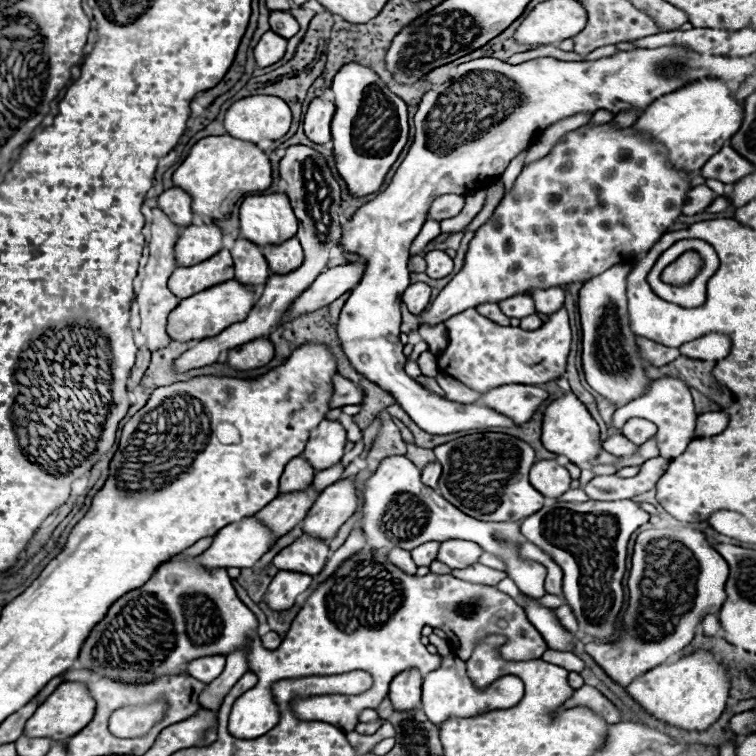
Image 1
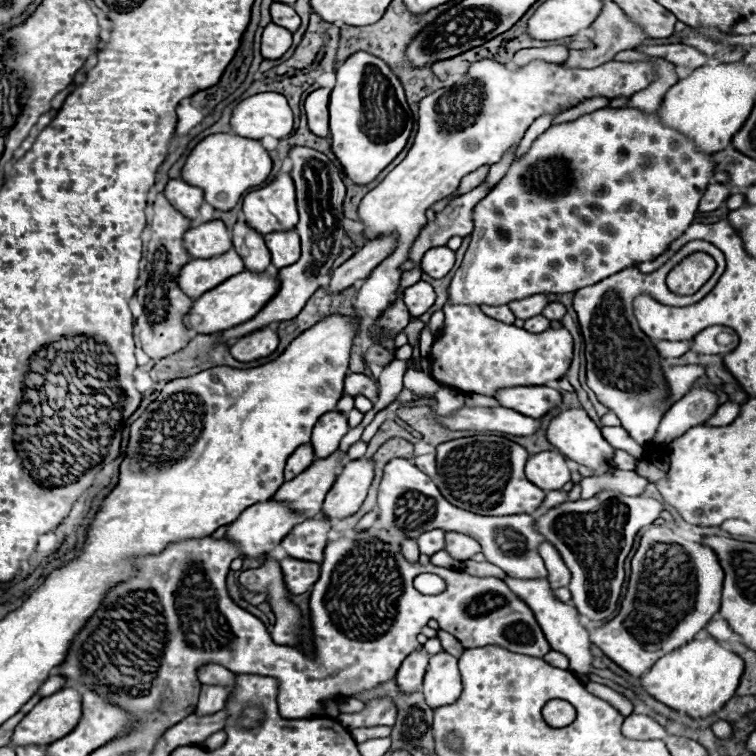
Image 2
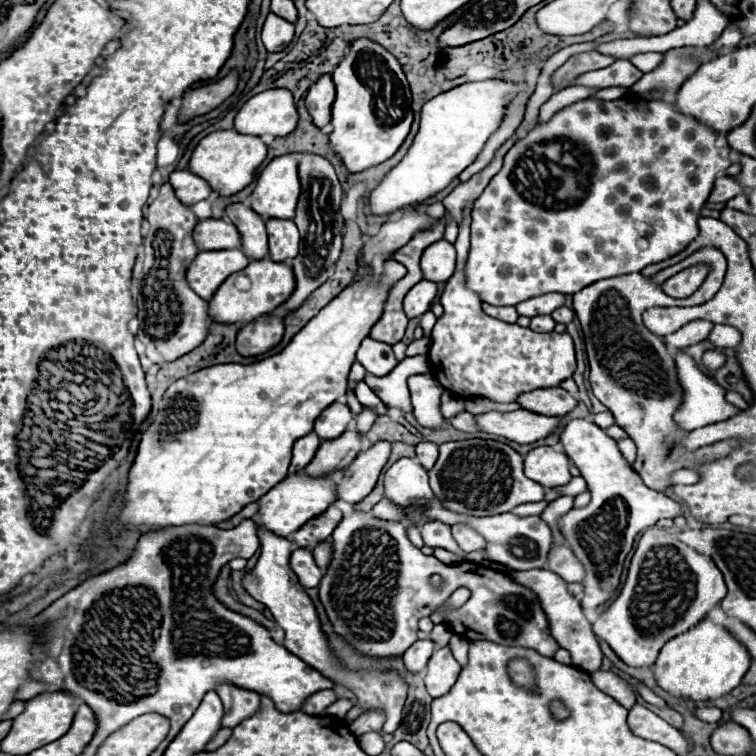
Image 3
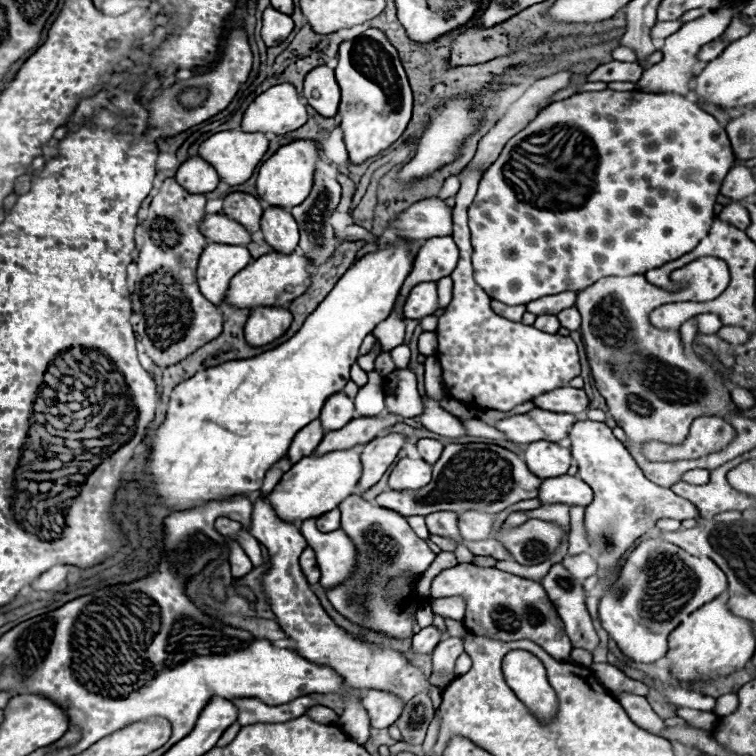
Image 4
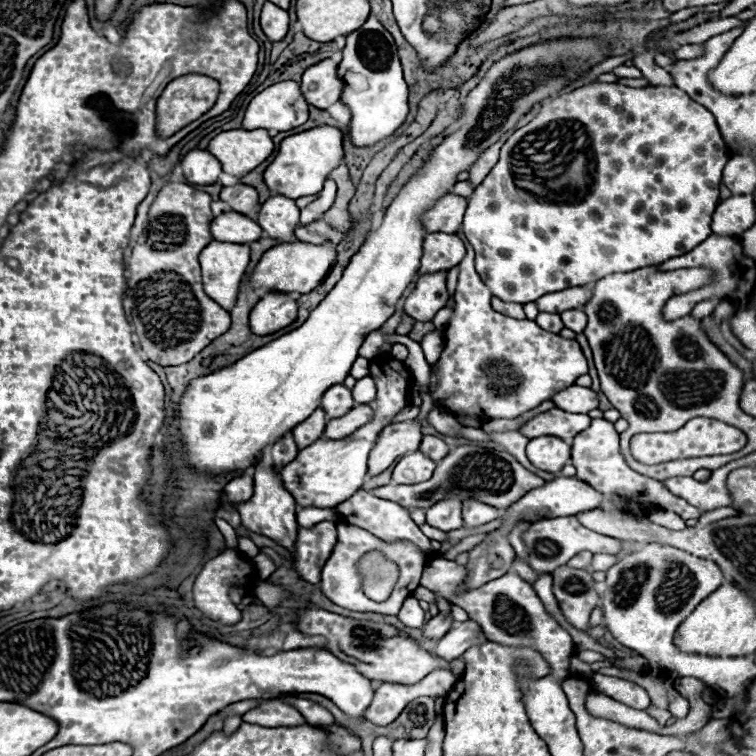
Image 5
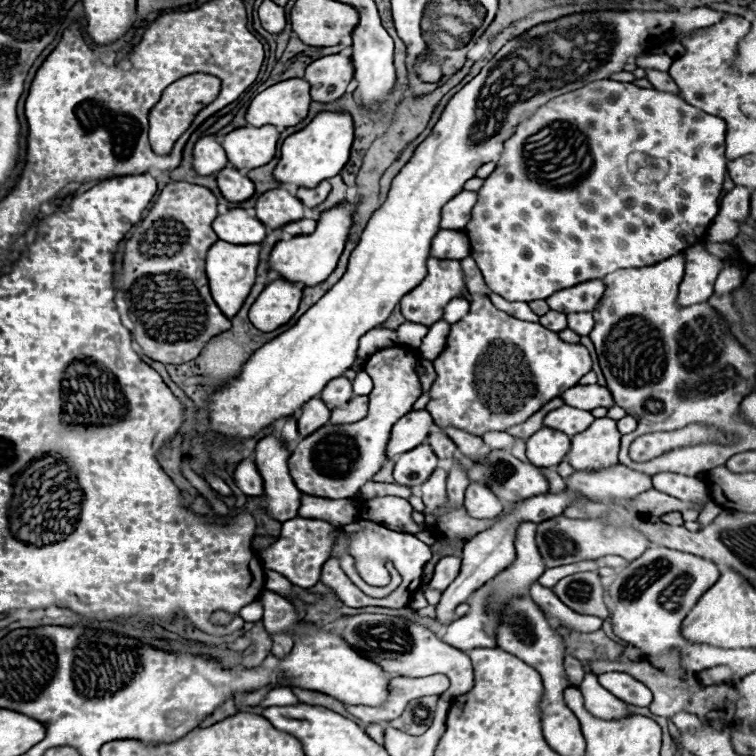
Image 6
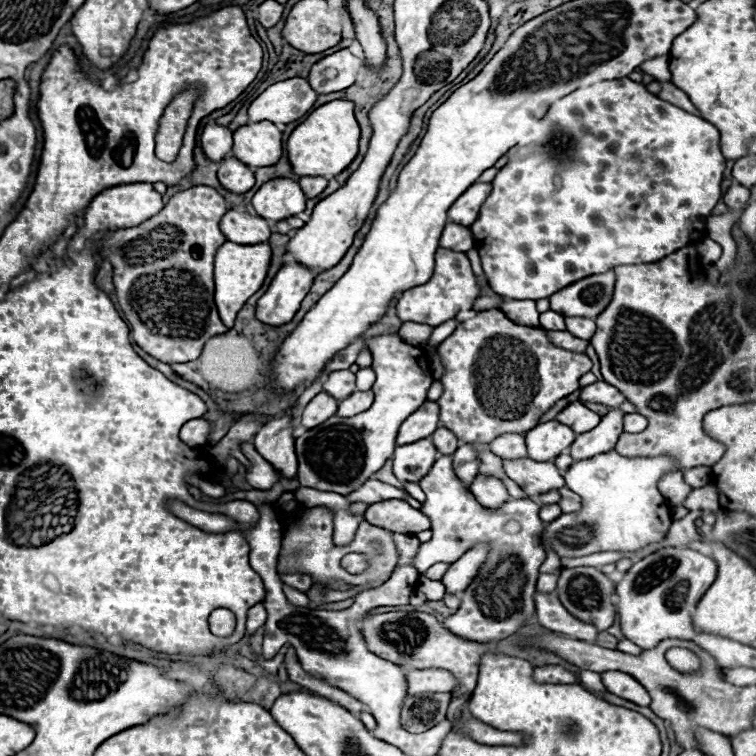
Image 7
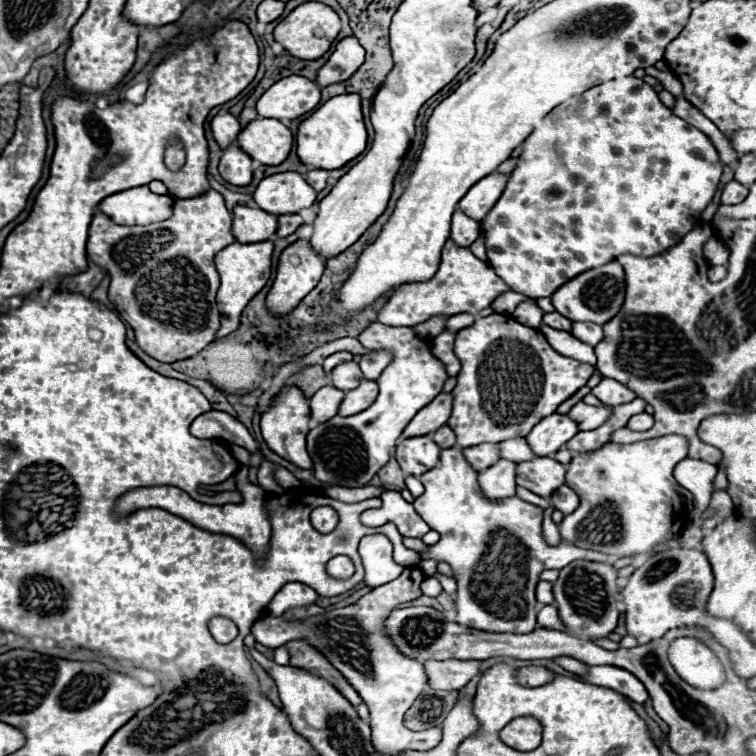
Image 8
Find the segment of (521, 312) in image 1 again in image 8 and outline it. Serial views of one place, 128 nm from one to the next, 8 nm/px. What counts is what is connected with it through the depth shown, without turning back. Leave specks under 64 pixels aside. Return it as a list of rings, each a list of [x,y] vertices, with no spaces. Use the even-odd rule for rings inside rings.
[[[608,262],[604,266],[586,270],[572,278],[570,282],[562,284],[554,294],[552,294],[552,304],[556,312],[562,316],[570,318],[572,322],[594,322],[594,324],[606,324],[614,314],[618,314],[618,308],[622,308],[622,298],[626,298],[626,280],[624,280],[624,270],[618,266],[618,262]]]

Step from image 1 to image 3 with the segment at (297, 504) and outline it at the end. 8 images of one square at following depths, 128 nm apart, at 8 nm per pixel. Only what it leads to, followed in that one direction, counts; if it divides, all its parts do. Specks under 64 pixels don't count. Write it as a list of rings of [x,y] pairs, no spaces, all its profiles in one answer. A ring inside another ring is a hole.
[[[348,430],[330,442],[322,442],[314,460],[304,468],[304,472],[310,476],[322,476],[326,472],[350,466],[350,462],[358,456],[364,444],[366,438],[356,430]]]

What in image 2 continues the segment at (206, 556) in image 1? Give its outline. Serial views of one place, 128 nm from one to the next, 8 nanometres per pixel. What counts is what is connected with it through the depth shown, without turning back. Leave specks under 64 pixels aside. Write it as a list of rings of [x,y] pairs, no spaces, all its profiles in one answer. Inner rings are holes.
[[[272,498],[266,500],[266,502],[258,502],[254,506],[250,506],[246,512],[240,514],[238,520],[234,520],[228,528],[228,534],[226,538],[236,542],[242,550],[242,556],[250,556],[250,558],[258,558],[258,556],[264,556],[268,554],[274,546],[280,544],[280,540],[296,526],[300,524],[304,518],[294,512],[286,502],[274,502]]]

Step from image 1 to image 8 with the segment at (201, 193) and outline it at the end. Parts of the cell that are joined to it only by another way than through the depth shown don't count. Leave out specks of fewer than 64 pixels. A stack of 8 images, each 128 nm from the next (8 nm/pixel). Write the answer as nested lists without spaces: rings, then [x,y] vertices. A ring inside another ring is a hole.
[[[256,118],[238,134],[242,150],[266,166],[282,164],[292,150],[292,142],[292,132],[274,118]]]

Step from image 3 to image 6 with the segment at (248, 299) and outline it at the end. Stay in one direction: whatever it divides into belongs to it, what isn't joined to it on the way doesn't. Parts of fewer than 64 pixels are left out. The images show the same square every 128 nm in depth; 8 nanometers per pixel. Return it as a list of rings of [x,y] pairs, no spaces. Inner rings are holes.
[[[342,202],[336,204],[330,210],[324,210],[316,222],[316,230],[312,234],[304,234],[304,236],[294,236],[292,240],[282,240],[274,246],[272,254],[270,254],[270,268],[276,270],[282,278],[290,280],[290,282],[302,282],[304,286],[314,286],[322,280],[326,280],[330,276],[330,272],[334,270],[334,266],[338,264],[338,258],[346,246],[346,238],[348,238],[348,230],[352,226],[352,218],[358,210],[358,202]]]

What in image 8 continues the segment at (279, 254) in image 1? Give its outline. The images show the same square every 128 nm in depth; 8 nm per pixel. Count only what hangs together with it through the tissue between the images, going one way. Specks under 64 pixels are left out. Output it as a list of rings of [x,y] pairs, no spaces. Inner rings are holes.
[[[280,172],[260,180],[256,204],[268,214],[296,214],[302,208],[310,208],[316,202],[316,192],[306,184],[300,172]]]

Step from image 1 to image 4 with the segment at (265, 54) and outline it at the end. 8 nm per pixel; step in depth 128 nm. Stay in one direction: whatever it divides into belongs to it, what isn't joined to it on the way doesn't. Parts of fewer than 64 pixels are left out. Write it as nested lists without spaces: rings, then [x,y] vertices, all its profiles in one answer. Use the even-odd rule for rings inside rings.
[[[268,6],[264,10],[262,16],[262,40],[266,42],[266,46],[276,46],[280,42],[284,42],[288,38],[288,34],[292,32],[294,22],[288,14],[282,14],[278,10],[274,10],[272,6]]]

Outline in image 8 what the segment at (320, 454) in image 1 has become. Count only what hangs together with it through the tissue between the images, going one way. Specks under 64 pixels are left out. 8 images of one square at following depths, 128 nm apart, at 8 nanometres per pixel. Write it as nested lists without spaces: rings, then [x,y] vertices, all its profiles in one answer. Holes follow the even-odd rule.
[[[352,360],[352,362],[344,362],[344,364],[338,364],[334,370],[332,370],[332,384],[340,390],[352,390],[354,386],[358,386],[362,382],[362,372],[360,372],[360,366]]]

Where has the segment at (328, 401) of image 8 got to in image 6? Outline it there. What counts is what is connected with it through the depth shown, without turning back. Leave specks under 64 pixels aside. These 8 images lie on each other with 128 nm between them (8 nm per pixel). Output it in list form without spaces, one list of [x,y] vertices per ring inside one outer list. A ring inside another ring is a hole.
[[[312,398],[310,402],[306,402],[306,406],[302,406],[302,412],[298,416],[300,434],[308,436],[314,430],[318,430],[322,424],[326,424],[330,420],[330,412],[332,410],[320,398]]]

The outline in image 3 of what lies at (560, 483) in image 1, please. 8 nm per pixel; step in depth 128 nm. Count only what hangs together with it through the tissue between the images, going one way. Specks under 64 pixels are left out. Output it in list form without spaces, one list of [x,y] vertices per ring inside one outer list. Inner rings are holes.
[[[538,446],[524,456],[524,474],[546,488],[564,486],[572,478],[568,466],[568,456],[552,446]]]

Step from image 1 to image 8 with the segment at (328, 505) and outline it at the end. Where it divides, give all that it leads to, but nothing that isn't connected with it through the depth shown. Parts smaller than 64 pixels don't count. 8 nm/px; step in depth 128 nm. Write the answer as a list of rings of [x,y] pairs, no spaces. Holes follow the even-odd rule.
[[[452,392],[448,394],[438,394],[428,406],[424,406],[414,418],[412,422],[406,426],[402,438],[410,438],[410,436],[424,436],[424,434],[432,434],[434,430],[442,428],[452,412]]]

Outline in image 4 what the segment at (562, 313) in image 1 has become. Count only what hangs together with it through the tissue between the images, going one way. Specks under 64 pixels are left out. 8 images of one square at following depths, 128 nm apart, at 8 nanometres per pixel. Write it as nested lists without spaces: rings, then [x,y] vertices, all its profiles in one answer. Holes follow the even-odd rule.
[[[468,166],[460,172],[462,186],[456,196],[452,232],[452,238],[460,246],[460,262],[452,272],[452,302],[438,320],[438,362],[448,396],[460,402],[474,402],[474,406],[480,408],[508,412],[518,404],[530,402],[538,394],[568,386],[568,382],[580,374],[580,358],[570,336],[548,334],[494,314],[490,296],[474,282],[466,210],[476,196],[482,174],[482,170],[470,170]]]

